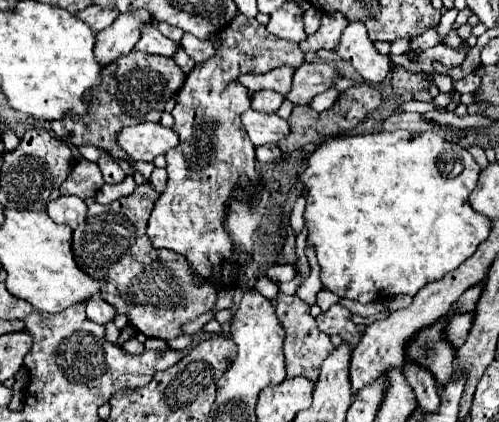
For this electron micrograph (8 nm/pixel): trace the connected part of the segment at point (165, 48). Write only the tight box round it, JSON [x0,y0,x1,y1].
[136,25,180,57]

